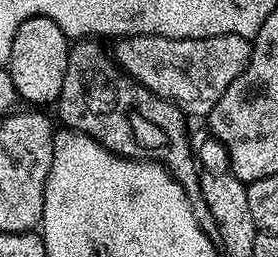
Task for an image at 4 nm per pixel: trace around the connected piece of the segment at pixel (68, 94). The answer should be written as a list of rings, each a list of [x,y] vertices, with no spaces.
[[[81,39],[70,48],[63,91],[55,102],[55,110],[57,109],[58,115],[61,116],[60,124],[70,129],[78,129],[88,137],[94,137],[103,147],[121,154],[122,157],[152,159],[164,165],[183,187],[191,203],[191,211],[195,211],[195,219],[199,219],[199,227],[203,227],[208,237],[216,239],[219,227],[215,223],[215,215],[211,215],[211,211],[207,208],[207,199],[203,199],[201,186],[203,173],[202,170],[197,170],[197,157],[193,154],[193,145],[189,142],[189,129],[185,126],[186,114],[182,113],[177,105],[172,105],[167,99],[147,91],[147,87],[143,87],[138,81],[131,80],[101,45],[104,44],[97,39]]]

